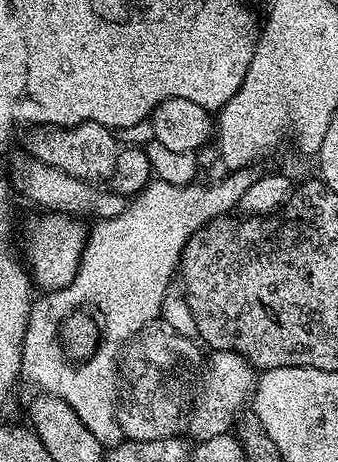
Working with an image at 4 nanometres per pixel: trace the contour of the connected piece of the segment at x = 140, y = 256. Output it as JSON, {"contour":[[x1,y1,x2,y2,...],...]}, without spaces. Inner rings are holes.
{"contour":[[251,165,244,168,240,168,239,171,231,171,225,177,219,187,205,187,201,181,193,181,184,185,174,185,165,183,163,180,155,178,153,181,146,184,137,195,133,196,132,202,129,204,127,210,120,214,120,216,114,219,105,219,99,222,98,228,94,232,90,231,88,238,82,249,82,260,78,263,78,272,74,280,66,287,61,287,59,291,48,291,38,296,30,304,30,323,26,327,26,333,24,335,24,345,22,346,22,369,21,374,24,379,32,383,39,392,47,393,60,397,67,403,72,410,76,413,76,417,80,417,80,421,84,421,84,425,88,425,88,433,92,433,92,437,96,439,98,443,103,445,113,445,123,438,122,426,118,424,118,409,120,406,120,363,119,355,120,348,129,343,139,331,142,331,145,327,151,326,159,318,158,314,162,311,162,302,166,299,166,290,170,287,170,278,175,278,178,270,178,258,182,255,182,250,186,242,190,240,190,234,194,231,199,231,204,224,209,223,210,220,219,218,223,213,230,213,233,207,237,208,241,204,244,193,248,193,248,189,252,189,252,185,256,185,256,181,261,179,262,175,260,171,257,171,257,166],[86,307,95,307,98,310,97,318,100,320,100,327,102,330,103,339,98,344,97,351,90,356,89,359,79,362,75,365,68,360,66,353,62,350,62,340,60,338,60,328,65,323,68,316,75,314,79,309,90,309]]}

